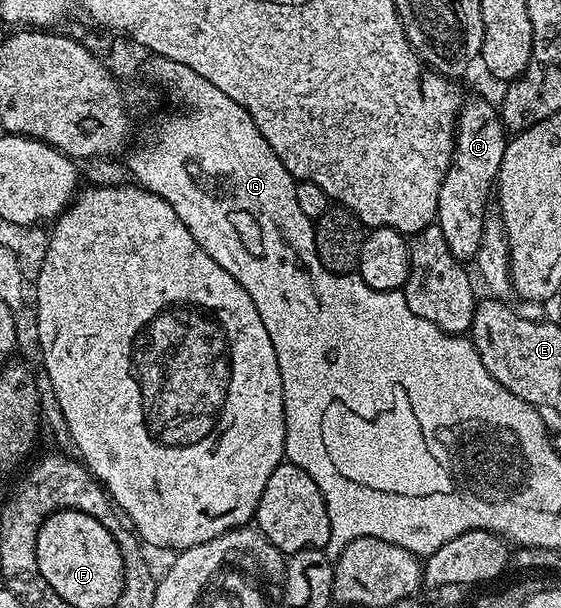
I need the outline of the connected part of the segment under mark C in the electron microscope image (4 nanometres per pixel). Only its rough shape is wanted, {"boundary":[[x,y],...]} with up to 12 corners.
{"boundary":[[463,101],[436,224],[473,259],[508,131],[497,105]]}

